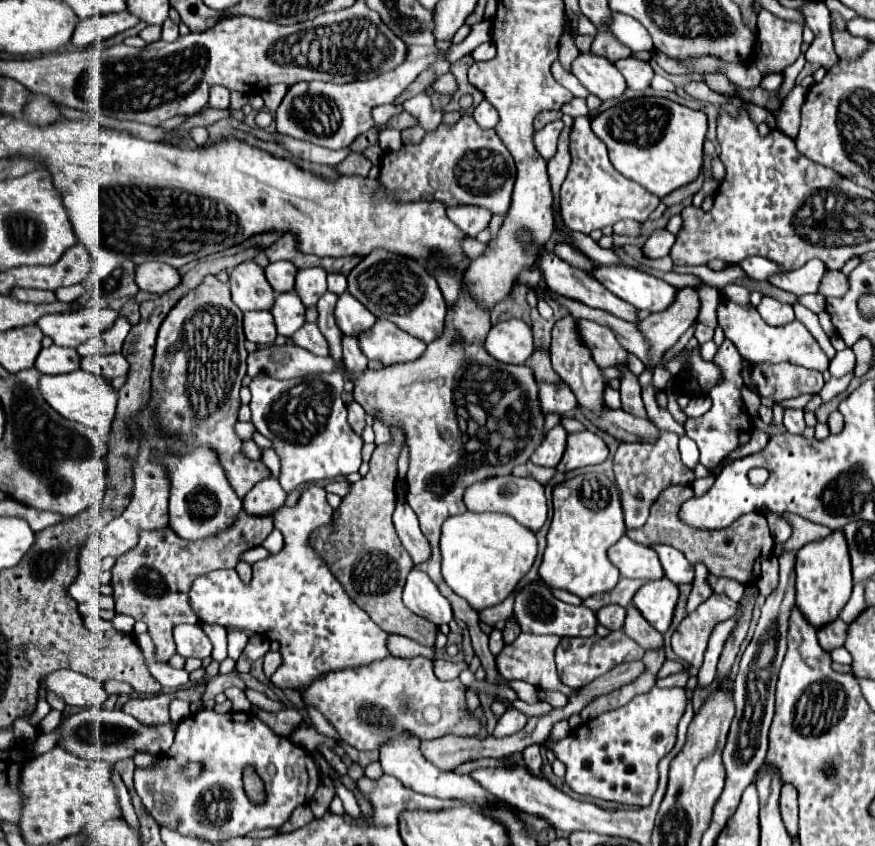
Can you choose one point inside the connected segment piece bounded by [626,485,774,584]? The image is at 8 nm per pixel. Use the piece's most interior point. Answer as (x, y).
(736, 552)

